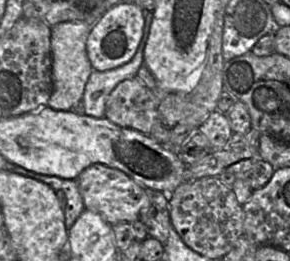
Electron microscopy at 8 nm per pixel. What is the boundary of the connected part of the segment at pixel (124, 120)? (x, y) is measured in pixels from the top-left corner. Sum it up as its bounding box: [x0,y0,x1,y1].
[104,76,163,135]

